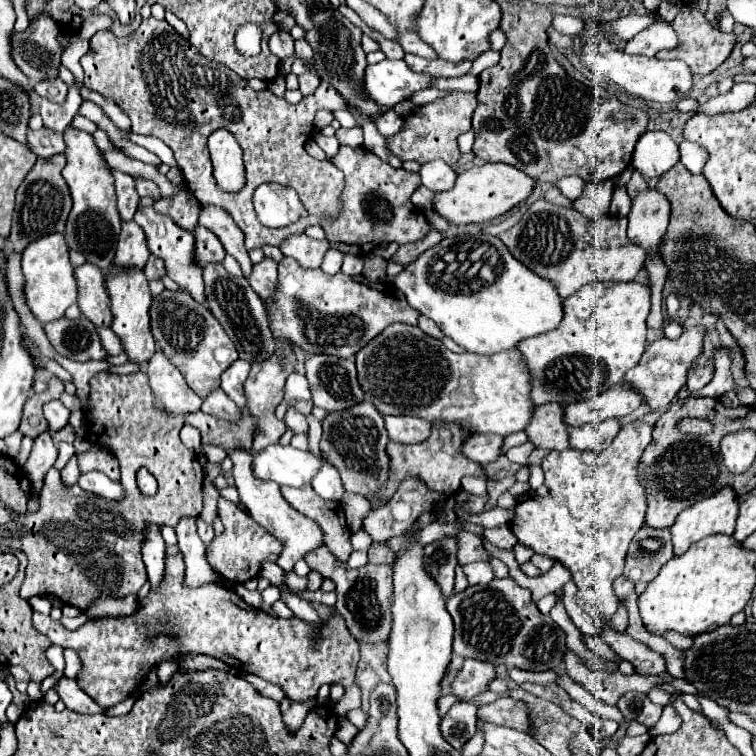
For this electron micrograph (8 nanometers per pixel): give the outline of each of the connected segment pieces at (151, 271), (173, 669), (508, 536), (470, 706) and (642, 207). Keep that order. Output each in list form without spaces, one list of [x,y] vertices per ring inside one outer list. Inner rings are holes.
[[[151,255],[149,261],[147,261],[147,265],[145,265],[145,275],[147,275],[149,281],[153,281],[153,279],[161,281],[167,275],[167,269],[165,269],[165,265],[163,265],[163,261],[159,257]]]
[[[168,659],[159,663],[157,667],[157,675],[159,675],[159,681],[167,681],[173,673],[176,673],[179,669],[179,663],[176,659]]]
[[[508,526],[485,528],[483,536],[500,549],[513,549],[518,542]]]
[[[457,701],[441,719],[441,735],[457,751],[477,733],[477,705],[473,701]]]
[[[647,187],[633,199],[627,219],[629,239],[643,249],[657,249],[669,223],[669,201],[657,189]]]

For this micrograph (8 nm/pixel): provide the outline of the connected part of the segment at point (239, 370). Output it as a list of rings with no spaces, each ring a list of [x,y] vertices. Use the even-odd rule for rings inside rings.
[[[237,359],[221,375],[221,389],[229,395],[229,399],[239,409],[245,409],[245,389],[243,389],[243,383],[245,383],[247,375],[249,375],[249,363],[243,361],[243,359]]]

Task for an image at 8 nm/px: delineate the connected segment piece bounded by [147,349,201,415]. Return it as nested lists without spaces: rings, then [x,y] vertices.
[[[157,349],[157,353],[149,359],[147,377],[157,397],[155,405],[159,409],[165,409],[167,413],[183,415],[197,411],[201,407],[201,397],[193,393],[185,377],[181,377],[177,367],[165,357],[165,353],[161,353],[161,349]]]

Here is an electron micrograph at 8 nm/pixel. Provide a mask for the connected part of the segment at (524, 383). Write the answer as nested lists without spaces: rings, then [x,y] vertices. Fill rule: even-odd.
[[[397,323],[389,325],[389,329],[369,341],[369,345],[365,345],[361,353],[357,353],[355,363],[359,371],[357,377],[365,387],[367,401],[371,401],[383,415],[415,415],[427,419],[429,423],[459,421],[473,433],[497,433],[507,437],[509,433],[525,429],[525,425],[529,423],[529,413],[533,413],[535,409],[535,403],[529,397],[529,391],[533,391],[533,377],[517,347],[501,351],[497,355],[477,355],[469,351],[451,353],[441,341],[425,335],[419,327]]]

